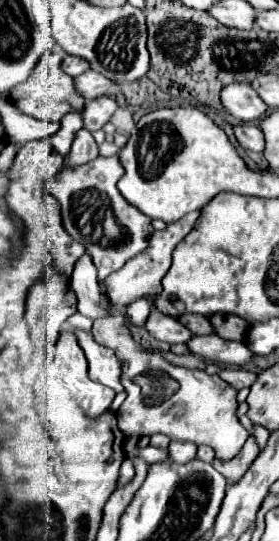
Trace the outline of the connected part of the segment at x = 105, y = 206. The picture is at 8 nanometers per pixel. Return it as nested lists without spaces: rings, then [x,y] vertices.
[[[97,157],[79,169],[65,167],[61,177],[49,185],[49,193],[59,201],[63,215],[63,229],[79,241],[91,255],[99,279],[103,281],[109,273],[119,271],[129,259],[141,253],[149,245],[153,225],[147,215],[129,205],[117,189],[117,181],[123,175],[123,167],[117,157]]]

